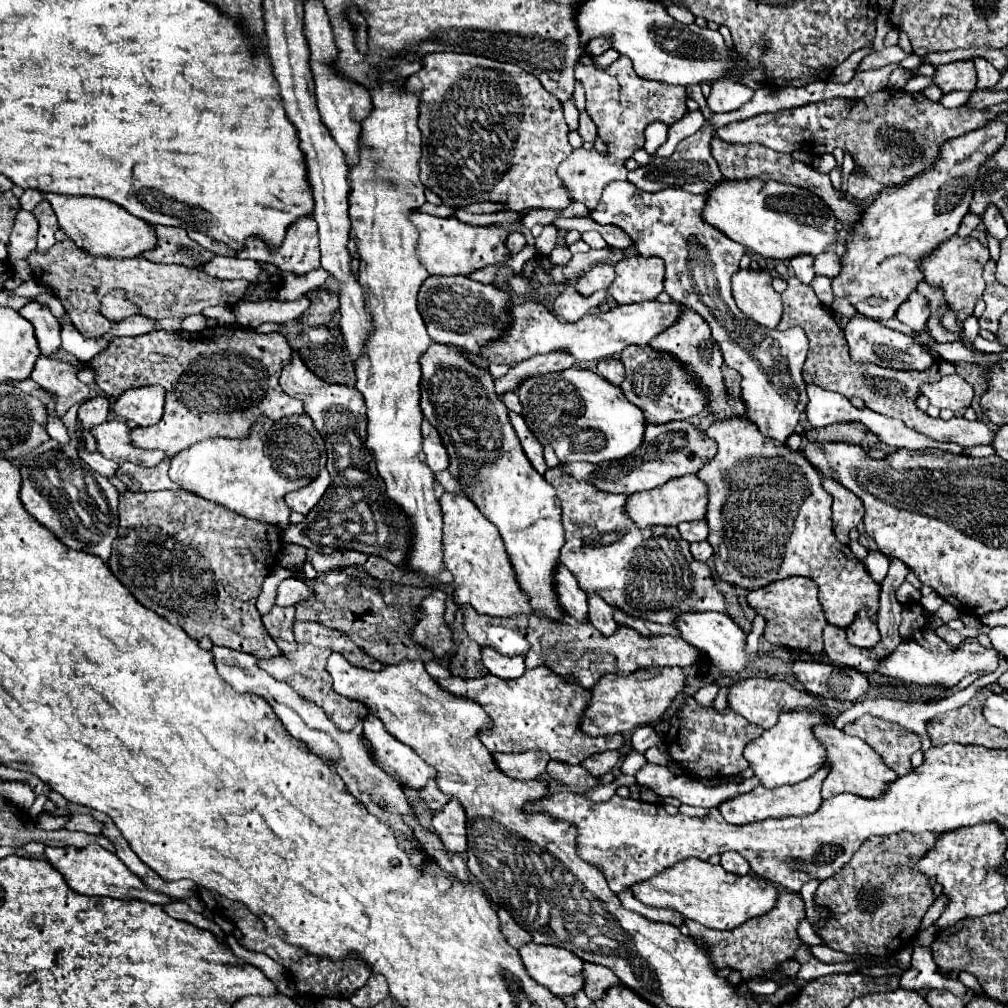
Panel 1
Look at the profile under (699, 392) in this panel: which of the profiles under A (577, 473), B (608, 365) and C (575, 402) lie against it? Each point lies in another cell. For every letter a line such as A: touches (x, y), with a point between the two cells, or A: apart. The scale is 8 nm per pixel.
A: touches (668, 422)
B: touches (624, 368)
C: touches (634, 404)

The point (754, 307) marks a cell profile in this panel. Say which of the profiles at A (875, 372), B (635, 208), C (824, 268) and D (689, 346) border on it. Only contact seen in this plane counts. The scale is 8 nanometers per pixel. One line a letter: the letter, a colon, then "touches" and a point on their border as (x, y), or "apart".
A: touches (782, 310)
B: touches (741, 310)
C: apart
D: apart

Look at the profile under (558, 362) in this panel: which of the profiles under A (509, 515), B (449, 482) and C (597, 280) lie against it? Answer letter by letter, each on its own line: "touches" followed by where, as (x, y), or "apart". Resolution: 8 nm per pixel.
A: touches (494, 390)
B: apart
C: apart

